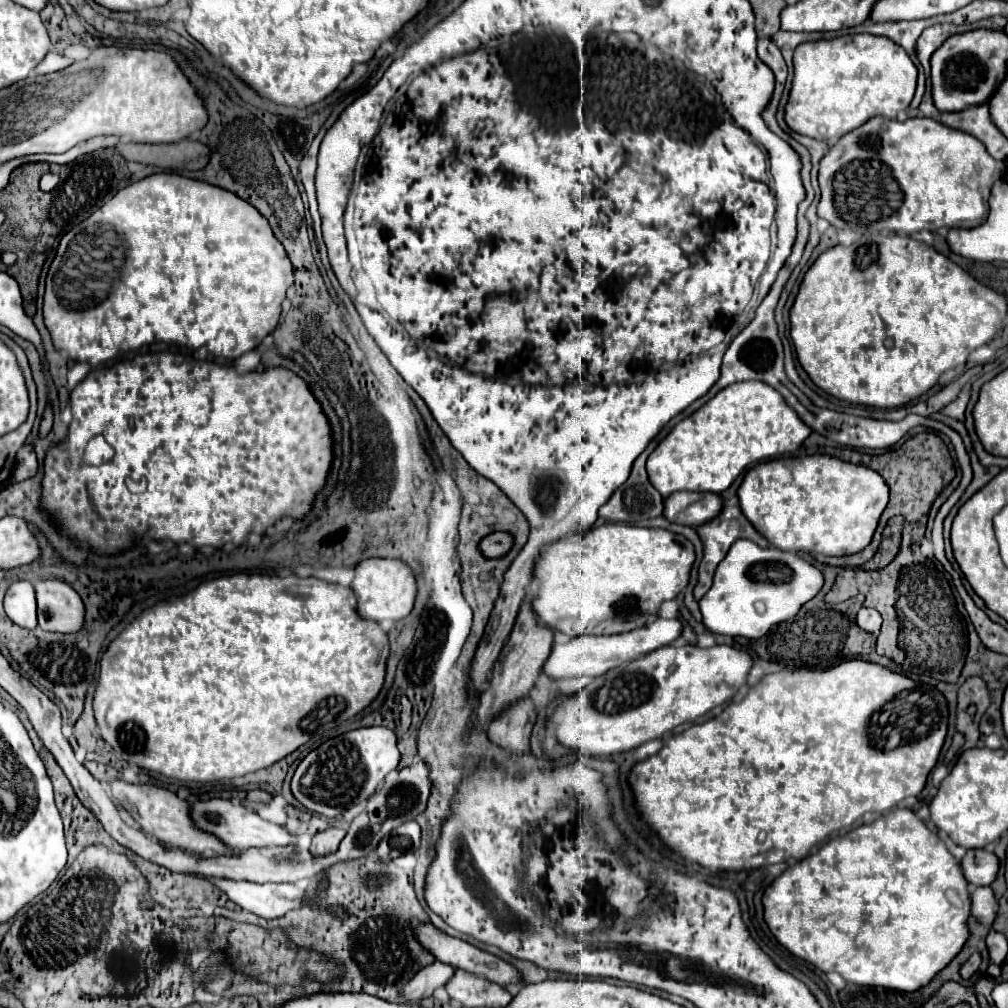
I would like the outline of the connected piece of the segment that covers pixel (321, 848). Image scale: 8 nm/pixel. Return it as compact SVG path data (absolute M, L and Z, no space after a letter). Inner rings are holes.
M331 827L331 829L325 829L325 831L319 831L313 841L311 841L311 847L309 851L313 855L325 855L325 853L331 853L331 851L337 851L341 839L345 837L345 829L341 827Z

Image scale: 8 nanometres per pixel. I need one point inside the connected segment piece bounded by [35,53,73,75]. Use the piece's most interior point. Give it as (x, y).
(51, 63)

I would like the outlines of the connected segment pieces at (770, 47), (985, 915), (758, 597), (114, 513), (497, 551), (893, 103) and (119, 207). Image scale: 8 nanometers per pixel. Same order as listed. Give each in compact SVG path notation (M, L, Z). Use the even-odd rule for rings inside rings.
M759 39L757 41L757 55L761 61L767 63L771 67L771 71L775 71L775 89L783 89L785 85L785 71L787 71L787 65L783 61L783 55L781 51L777 49L777 45L771 41L771 39Z
M977 887L971 891L971 915L979 921L979 923L987 923L991 925L997 913L997 901L993 897L991 887Z
M739 539L717 567L713 587L699 601L703 625L717 635L759 639L773 625L797 615L803 603L813 599L823 587L821 571L795 553L763 549L753 541Z
M157 351L157 355L143 355L127 363L115 363L113 367L97 367L93 369L73 391L71 391L71 413L73 421L69 425L67 441L61 443L59 447L51 449L47 453L43 471L43 501L47 511L55 517L55 521L61 525L61 529L79 539L81 543L91 545L99 553L115 553L119 549L131 547L133 539L141 533L149 533L155 539L171 539L173 543L191 543L191 545L211 545L211 547L221 547L225 543L235 541L235 545L241 545L249 533L263 535L267 527L271 527L277 519L283 515L289 515L293 519L301 519L315 497L315 493L323 487L329 465L331 465L331 433L329 433L329 423L311 395L307 383L299 377L295 377L291 371L275 367L267 369L263 373L235 373L231 365L217 365L213 361L197 361L193 355L183 355L183 353L171 353L171 351ZM97 433L109 433L109 443L115 449L115 457L101 467L91 467L83 465L83 449L87 449L87 443L91 441L93 435ZM71 459L71 467L65 465L65 461ZM131 483L143 483L145 487L131 489Z
M497 531L497 533L489 533L487 537L483 537L479 549L481 553L485 553L485 557L495 559L495 557L503 557L511 549L511 545L513 545L513 537L509 533Z
M843 35L801 43L793 55L793 85L785 105L785 123L795 133L833 143L875 115L895 119L915 95L917 67L901 45L875 35Z
M155 173L121 189L89 219L85 219L81 225L75 225L69 233L63 235L47 273L45 295L43 295L43 323L49 329L53 347L57 351L65 351L69 353L71 361L89 363L91 367L97 367L103 361L115 359L127 351L135 351L153 341L175 343L175 345L189 347L193 351L205 347L213 357L237 359L243 353L259 347L261 339L277 327L277 319L281 315L281 303L285 299L289 285L293 285L291 261L283 245L273 237L273 231L265 221L265 217L261 217L261 213L257 213L253 205L249 205L247 201L241 201L237 195L225 189L217 189L215 185L209 185L203 181L187 179L175 173Z

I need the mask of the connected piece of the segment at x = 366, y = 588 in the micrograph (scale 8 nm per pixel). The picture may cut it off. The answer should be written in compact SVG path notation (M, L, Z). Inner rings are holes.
M365 559L355 567L355 579L351 583L351 589L357 599L357 613L359 617L375 623L383 621L399 621L407 617L413 609L417 585L413 571L401 563L399 559Z

